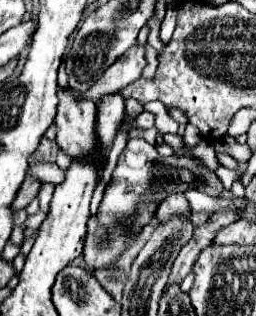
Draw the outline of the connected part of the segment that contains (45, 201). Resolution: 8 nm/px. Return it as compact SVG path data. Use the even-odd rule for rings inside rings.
M42 184L40 194L38 194L38 200L40 200L40 210L42 210L44 214L48 214L48 210L50 210L52 192L54 192L54 184Z

